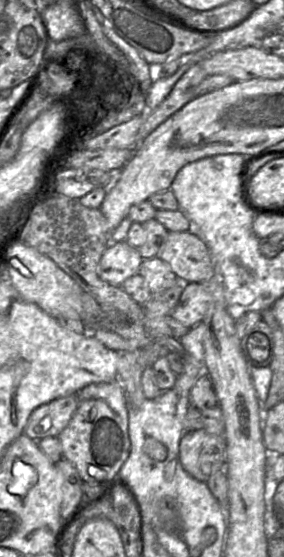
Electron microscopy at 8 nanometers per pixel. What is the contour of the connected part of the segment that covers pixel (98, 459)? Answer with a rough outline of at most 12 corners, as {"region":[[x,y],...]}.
{"region":[[119,380],[92,383],[57,436],[84,482],[113,484],[128,459]]}

